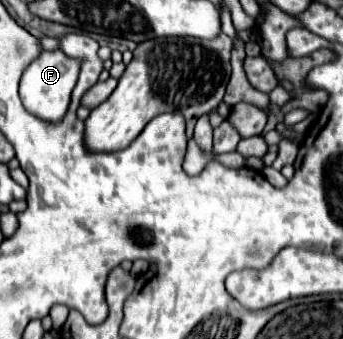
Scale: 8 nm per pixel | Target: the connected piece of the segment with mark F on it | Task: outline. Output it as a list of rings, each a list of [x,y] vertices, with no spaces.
[[[43,51],[25,71],[21,77],[19,85],[19,95],[29,113],[35,117],[41,117],[43,121],[49,123],[59,123],[63,121],[69,101],[71,101],[71,91],[77,83],[79,75],[79,61],[67,57],[63,51]]]

